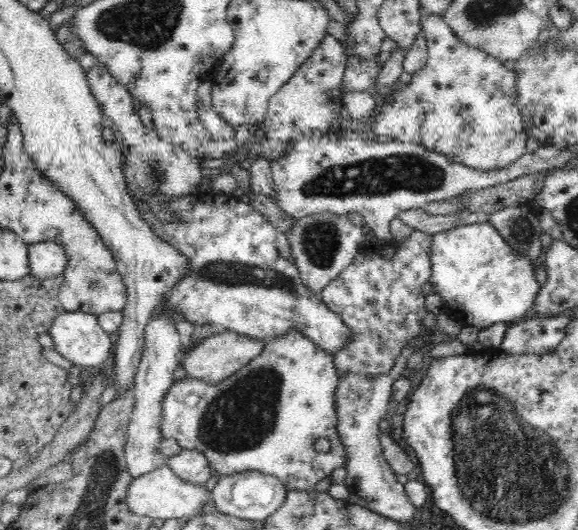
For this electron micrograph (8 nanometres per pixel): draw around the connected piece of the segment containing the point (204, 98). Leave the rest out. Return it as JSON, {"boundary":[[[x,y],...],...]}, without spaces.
{"boundary":[[[202,82],[197,92],[198,119],[204,128],[212,135],[213,140],[232,140],[234,127],[231,127],[213,108],[212,83]]]}

